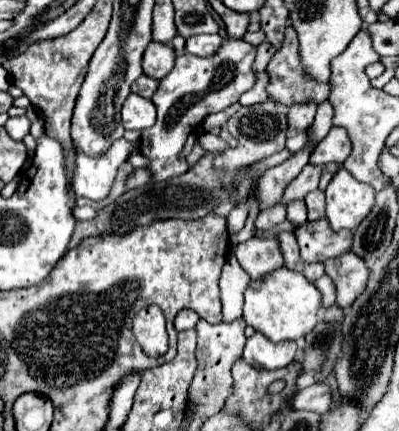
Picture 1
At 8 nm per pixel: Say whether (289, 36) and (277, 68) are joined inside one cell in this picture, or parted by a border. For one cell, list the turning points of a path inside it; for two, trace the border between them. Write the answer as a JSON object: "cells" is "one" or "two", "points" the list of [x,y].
{"cells":"one","points":[[281,56],[274,64]]}

